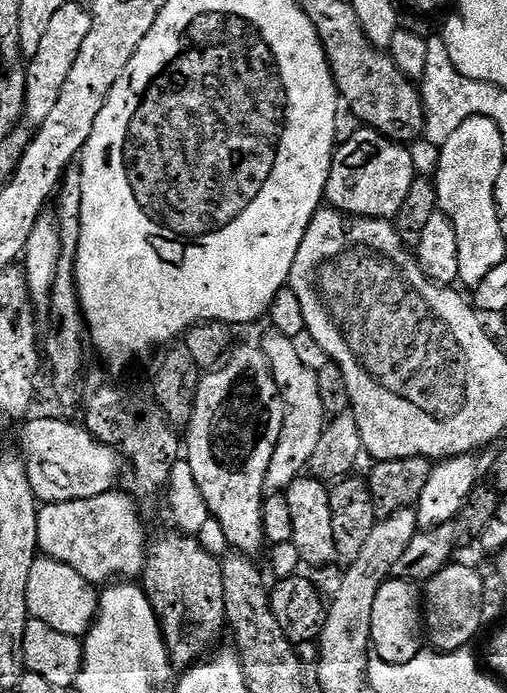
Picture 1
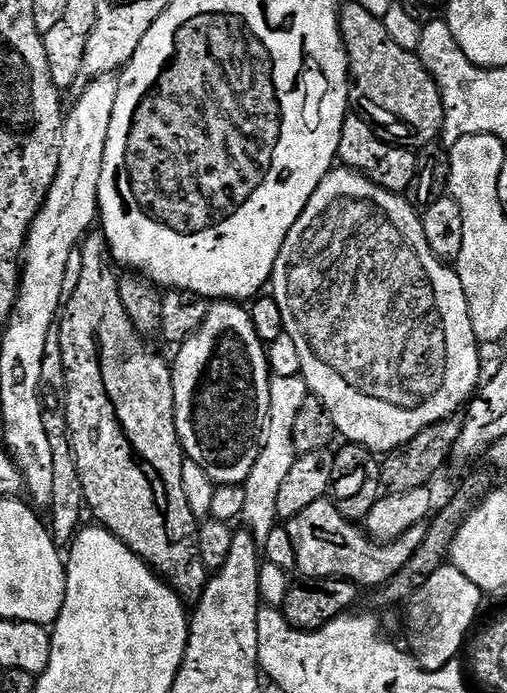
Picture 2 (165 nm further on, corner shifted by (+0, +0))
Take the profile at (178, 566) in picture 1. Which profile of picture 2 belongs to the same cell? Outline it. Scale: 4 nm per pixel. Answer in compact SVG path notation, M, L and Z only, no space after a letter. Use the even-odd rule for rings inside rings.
M96 230L84 237L78 251L82 254L82 274L78 277L78 286L74 294L66 298L62 308L62 315L58 320L60 345L62 346L62 362L64 363L64 377L68 387L66 398L66 414L68 415L68 441L72 443L72 457L78 470L78 478L82 482L84 502L87 511L96 515L95 523L99 527L113 532L138 559L143 560L153 572L159 574L164 583L169 584L181 600L195 602L202 598L204 587L209 582L210 570L202 562L200 551L196 545L198 518L190 510L190 502L186 498L186 490L182 490L182 466L186 459L184 448L176 433L176 407L174 406L174 386L172 385L172 369L169 361L164 361L139 332L126 314L126 306L122 306L120 297L120 282L117 269L114 267L112 253L108 251L108 240L103 231Z

